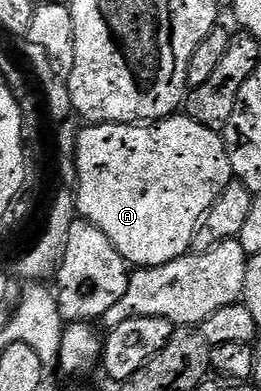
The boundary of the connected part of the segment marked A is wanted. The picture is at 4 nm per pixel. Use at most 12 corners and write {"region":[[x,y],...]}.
{"region":[[186,116],[80,129],[77,210],[132,267],[192,249],[233,180]]}

